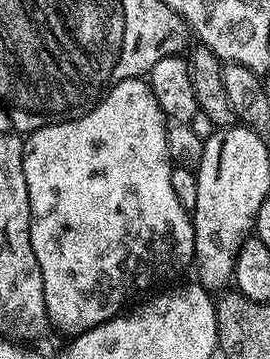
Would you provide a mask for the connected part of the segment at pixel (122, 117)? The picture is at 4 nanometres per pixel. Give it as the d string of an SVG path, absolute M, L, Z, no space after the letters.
M132 77L126 81L120 81L119 84L109 88L108 93L98 101L96 107L87 111L87 115L63 123L44 125L42 129L35 129L28 134L24 138L24 143L23 175L27 179L27 195L31 207L31 219L29 220L31 247L35 251L35 259L39 259L39 271L43 271L43 299L47 307L50 326L54 330L62 329L63 332L69 333L68 335L76 335L107 323L129 305L128 301L136 293L145 295L172 282L172 277L188 261L190 264L194 260L193 219L190 210L185 209L179 203L179 199L175 199L175 189L171 187L171 171L175 166L167 155L167 118L165 112L159 107L159 99L155 99L148 80Z

